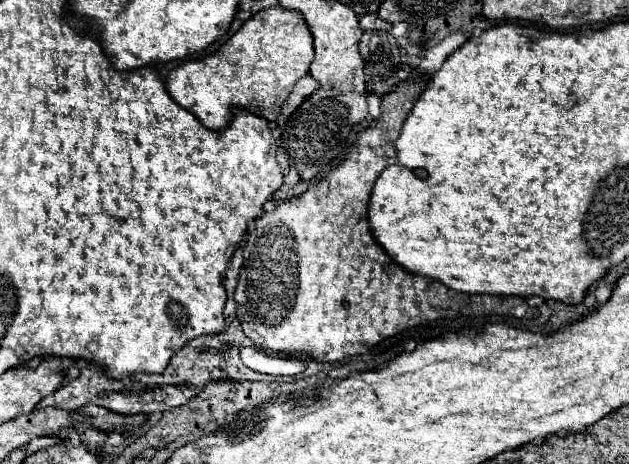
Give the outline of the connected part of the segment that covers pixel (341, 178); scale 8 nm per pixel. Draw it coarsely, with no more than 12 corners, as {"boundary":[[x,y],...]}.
{"boundary":[[429,81],[255,219],[235,289],[263,351],[361,355],[421,323],[531,317],[413,275],[369,229]]}

